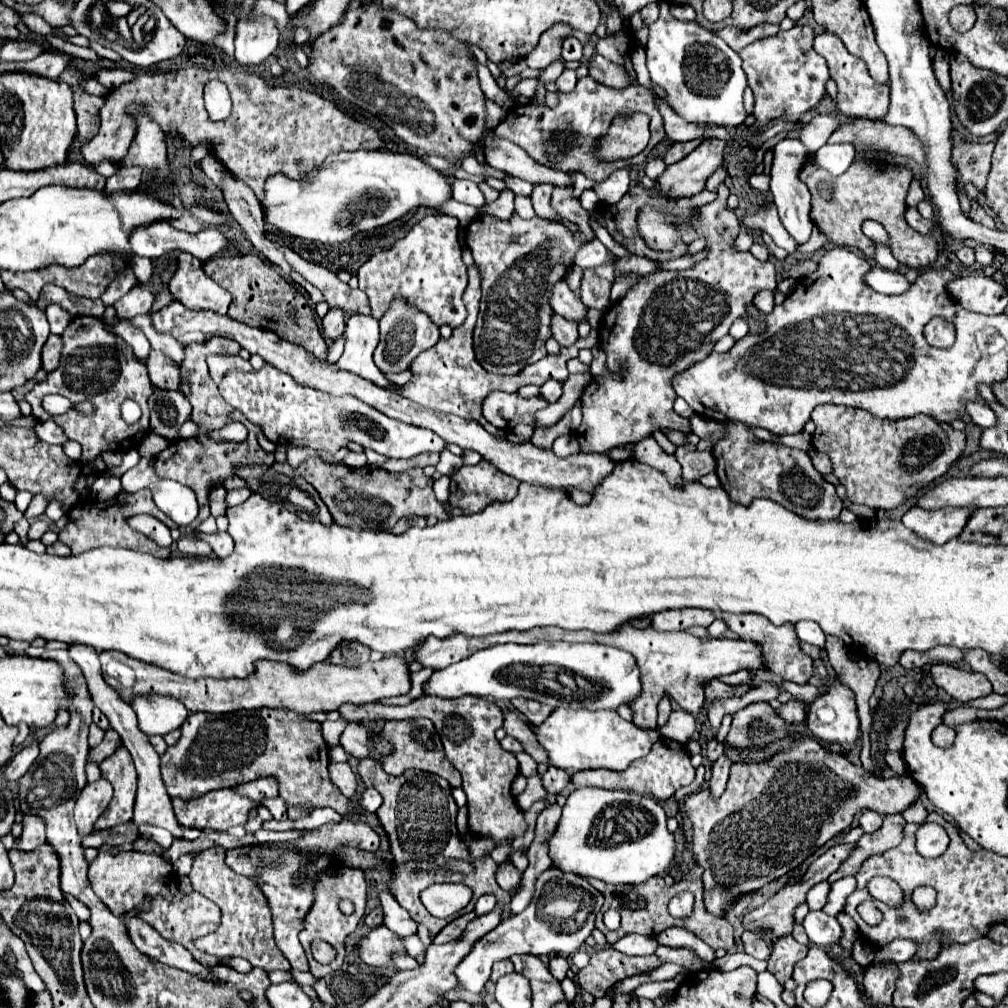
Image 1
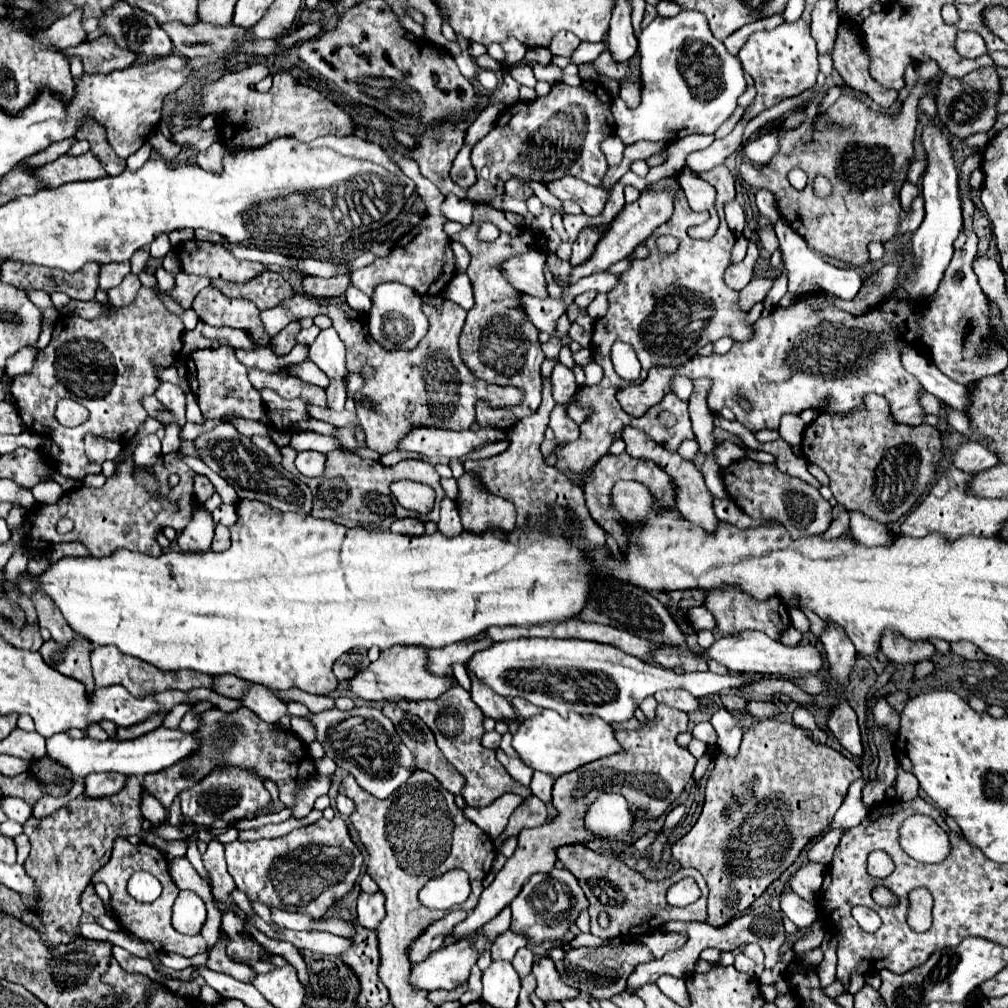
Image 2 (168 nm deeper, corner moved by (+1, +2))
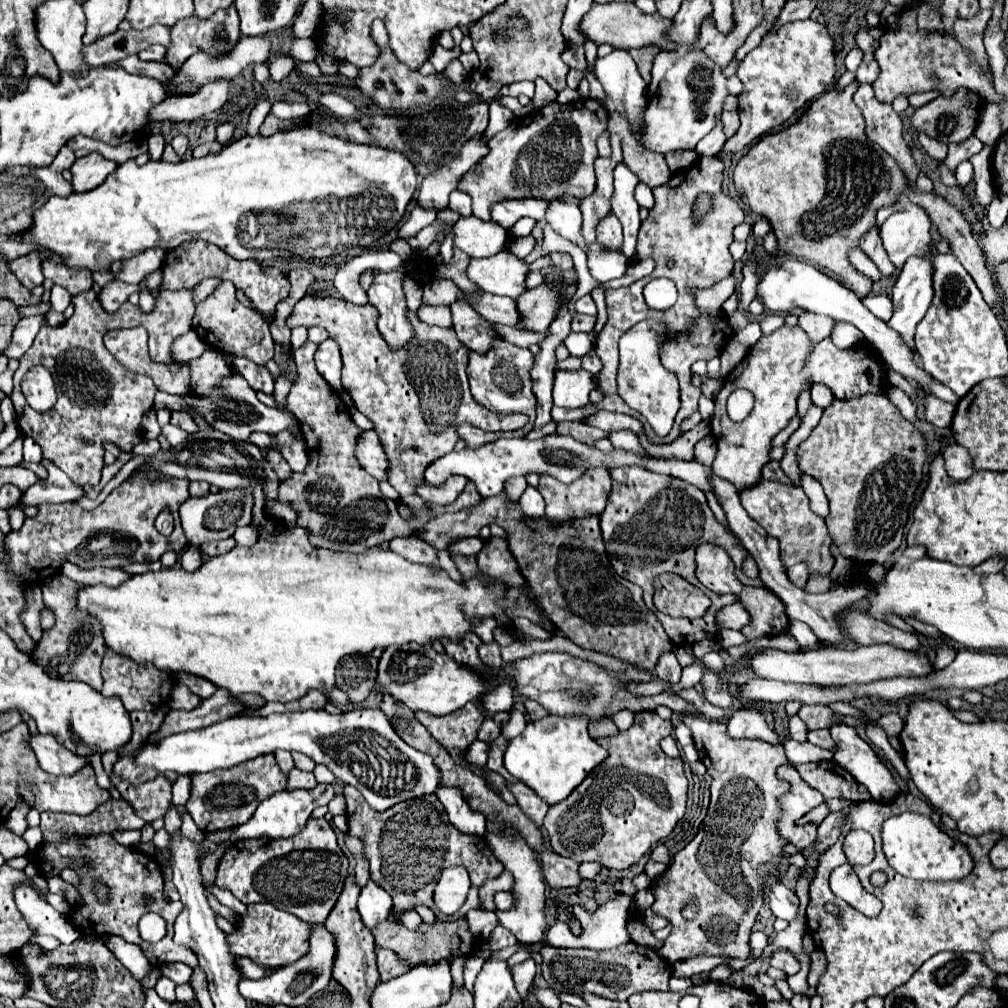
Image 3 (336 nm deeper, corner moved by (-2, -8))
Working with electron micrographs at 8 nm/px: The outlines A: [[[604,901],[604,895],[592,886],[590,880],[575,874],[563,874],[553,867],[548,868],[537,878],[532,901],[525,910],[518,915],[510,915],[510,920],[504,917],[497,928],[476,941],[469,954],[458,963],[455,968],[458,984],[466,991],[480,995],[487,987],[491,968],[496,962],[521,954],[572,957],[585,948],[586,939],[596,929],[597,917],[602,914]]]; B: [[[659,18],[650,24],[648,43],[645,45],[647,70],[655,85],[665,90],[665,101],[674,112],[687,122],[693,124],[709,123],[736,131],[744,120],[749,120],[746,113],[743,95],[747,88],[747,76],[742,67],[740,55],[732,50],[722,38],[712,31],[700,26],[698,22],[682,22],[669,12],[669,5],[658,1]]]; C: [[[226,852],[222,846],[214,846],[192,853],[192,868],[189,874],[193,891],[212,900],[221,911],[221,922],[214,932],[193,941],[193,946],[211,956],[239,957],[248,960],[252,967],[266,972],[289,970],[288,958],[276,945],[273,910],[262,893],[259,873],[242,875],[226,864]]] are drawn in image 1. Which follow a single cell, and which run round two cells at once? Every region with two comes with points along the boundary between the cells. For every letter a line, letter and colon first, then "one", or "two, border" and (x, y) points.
A: one
B: one
C: one

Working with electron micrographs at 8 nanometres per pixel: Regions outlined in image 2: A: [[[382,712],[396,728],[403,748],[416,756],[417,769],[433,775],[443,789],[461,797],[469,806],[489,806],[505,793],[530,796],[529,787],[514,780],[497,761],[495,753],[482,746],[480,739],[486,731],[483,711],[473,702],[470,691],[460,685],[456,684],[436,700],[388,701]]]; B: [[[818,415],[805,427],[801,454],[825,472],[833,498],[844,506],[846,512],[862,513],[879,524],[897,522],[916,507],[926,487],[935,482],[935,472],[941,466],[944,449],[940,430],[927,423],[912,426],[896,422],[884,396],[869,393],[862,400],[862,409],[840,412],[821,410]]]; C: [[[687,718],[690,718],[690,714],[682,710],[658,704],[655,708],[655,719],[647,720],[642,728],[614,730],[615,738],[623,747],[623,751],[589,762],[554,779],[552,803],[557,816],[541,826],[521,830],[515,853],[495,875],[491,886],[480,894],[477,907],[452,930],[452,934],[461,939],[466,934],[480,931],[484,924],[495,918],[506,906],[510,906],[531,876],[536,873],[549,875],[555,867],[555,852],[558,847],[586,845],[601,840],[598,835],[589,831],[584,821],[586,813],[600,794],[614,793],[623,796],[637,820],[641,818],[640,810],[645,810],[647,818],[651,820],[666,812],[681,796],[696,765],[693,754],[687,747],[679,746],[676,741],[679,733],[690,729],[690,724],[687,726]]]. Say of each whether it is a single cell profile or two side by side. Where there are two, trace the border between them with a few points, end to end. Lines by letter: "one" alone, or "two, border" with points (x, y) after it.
A: two, border (398, 702), (405, 711), (415, 714), (432, 731), (441, 753), (464, 778), (461, 796)
B: one
C: one

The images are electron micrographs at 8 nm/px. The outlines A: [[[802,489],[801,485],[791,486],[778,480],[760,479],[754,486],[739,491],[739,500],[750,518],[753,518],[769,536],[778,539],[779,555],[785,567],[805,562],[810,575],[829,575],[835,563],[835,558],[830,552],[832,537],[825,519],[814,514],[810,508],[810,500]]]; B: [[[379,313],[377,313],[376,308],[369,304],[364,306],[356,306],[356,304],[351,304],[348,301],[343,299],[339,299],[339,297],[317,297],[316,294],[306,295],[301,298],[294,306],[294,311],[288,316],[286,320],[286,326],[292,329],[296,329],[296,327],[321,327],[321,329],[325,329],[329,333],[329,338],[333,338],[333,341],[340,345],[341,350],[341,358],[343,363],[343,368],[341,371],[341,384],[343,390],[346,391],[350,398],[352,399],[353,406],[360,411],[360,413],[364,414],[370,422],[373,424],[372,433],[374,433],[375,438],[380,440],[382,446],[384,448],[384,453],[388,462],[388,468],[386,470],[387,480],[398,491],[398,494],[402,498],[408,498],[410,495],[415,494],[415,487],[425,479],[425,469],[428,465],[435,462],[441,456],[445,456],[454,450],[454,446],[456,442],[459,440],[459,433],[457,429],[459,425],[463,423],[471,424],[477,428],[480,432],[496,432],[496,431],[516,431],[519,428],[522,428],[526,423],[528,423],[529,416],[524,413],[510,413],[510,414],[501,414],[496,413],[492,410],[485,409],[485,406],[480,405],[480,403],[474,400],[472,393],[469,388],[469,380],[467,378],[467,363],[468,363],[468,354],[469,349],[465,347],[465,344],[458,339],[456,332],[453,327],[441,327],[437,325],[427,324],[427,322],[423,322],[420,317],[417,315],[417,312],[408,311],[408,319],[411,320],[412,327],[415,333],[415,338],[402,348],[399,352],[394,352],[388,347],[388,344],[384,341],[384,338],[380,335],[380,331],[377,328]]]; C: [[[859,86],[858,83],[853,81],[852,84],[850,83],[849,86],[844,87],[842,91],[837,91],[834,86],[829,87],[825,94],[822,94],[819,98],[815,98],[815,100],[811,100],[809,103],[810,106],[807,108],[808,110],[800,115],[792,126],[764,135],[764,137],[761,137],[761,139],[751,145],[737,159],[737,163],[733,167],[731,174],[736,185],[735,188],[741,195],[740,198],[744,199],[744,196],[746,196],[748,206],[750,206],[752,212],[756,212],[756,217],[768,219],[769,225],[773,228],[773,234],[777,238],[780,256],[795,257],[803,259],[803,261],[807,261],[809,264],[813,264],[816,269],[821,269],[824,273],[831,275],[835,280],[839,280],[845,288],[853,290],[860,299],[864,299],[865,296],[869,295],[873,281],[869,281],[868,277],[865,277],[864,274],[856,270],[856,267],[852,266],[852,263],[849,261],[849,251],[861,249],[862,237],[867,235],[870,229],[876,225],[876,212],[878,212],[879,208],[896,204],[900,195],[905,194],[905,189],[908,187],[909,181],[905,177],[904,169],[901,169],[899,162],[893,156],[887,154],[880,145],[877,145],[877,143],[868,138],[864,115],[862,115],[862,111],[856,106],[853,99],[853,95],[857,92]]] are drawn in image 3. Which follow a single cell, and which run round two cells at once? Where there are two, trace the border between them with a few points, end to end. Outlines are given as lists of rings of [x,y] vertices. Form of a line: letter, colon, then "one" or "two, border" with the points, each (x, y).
A: one
B: one
C: one

